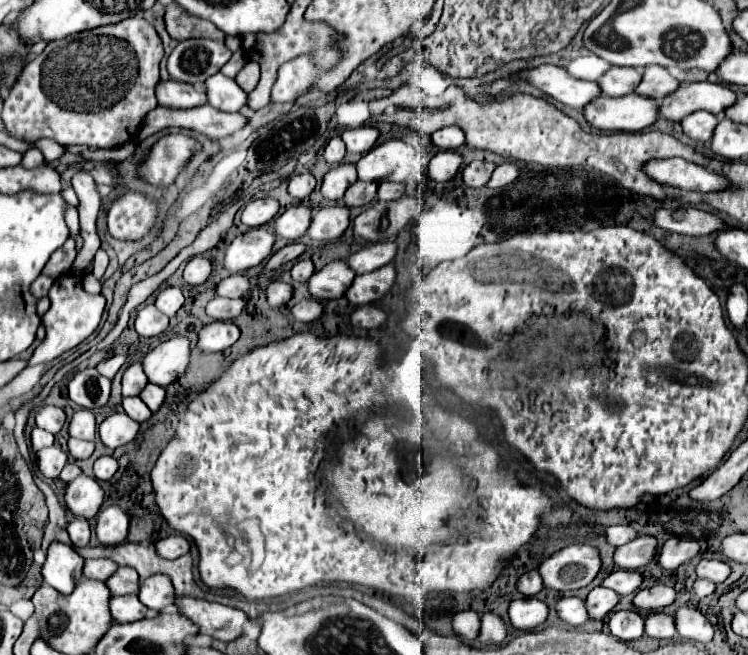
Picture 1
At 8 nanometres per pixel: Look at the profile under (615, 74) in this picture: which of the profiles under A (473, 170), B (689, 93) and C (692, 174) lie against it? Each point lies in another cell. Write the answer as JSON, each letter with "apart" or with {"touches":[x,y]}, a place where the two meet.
{"A":"apart","B":"apart","C":"apart"}

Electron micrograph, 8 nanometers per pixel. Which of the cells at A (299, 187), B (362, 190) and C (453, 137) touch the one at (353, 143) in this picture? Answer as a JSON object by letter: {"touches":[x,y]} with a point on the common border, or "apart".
{"A":"apart","B":"apart","C":"apart"}

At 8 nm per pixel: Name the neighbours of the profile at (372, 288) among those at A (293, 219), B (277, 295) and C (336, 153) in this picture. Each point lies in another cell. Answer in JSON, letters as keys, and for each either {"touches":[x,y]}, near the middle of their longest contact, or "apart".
{"A":"apart","B":"apart","C":"apart"}

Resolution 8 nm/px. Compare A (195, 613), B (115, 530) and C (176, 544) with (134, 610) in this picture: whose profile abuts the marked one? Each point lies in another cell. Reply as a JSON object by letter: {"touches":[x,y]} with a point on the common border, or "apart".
{"A":"apart","B":"apart","C":"apart"}

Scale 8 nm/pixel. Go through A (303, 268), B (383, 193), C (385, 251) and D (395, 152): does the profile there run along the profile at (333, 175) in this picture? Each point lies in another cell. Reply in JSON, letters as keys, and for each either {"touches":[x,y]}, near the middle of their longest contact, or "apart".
{"A":"apart","B":"apart","C":"apart","D":{"touches":[356,171]}}

